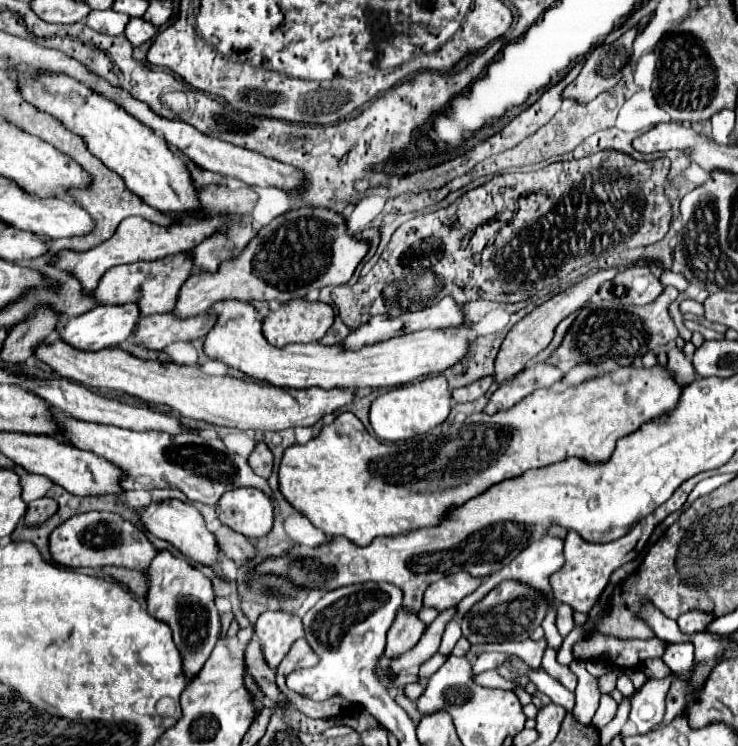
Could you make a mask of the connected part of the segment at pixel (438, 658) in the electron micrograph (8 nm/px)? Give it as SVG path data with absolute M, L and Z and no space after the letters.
M439 652L435 653L429 660L422 664L419 669L419 674L423 678L430 678L446 661L445 656Z

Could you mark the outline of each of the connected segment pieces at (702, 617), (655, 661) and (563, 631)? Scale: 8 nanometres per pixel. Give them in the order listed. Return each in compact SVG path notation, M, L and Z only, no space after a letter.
M689 610L677 620L677 624L679 624L681 632L693 634L693 632L705 632L715 618L717 618L715 614L709 614L703 610Z
M649 658L641 664L641 670L649 676L649 678L657 678L663 680L665 676L671 676L671 670L667 668L667 664L661 658Z
M561 604L561 606L557 608L557 620L555 620L555 626L557 626L557 630L559 630L559 634L561 634L563 638L573 630L575 622L573 622L573 610L571 610L571 606Z

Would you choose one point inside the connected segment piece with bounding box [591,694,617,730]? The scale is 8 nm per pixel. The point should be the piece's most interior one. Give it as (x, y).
(604, 715)

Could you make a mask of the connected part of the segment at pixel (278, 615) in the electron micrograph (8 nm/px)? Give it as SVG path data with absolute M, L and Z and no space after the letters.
M267 610L259 616L255 624L255 634L265 642L263 654L269 666L277 668L279 662L285 658L289 652L291 644L305 636L303 632L303 622L299 616L283 612L283 610Z

